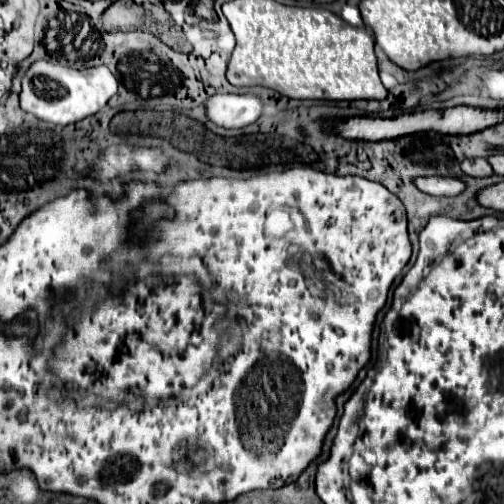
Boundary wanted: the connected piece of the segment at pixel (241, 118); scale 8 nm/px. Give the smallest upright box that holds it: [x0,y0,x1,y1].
[207,95,263,129]

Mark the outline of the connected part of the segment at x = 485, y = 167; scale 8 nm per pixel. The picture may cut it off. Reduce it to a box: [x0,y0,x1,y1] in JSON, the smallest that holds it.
[461,159,493,177]

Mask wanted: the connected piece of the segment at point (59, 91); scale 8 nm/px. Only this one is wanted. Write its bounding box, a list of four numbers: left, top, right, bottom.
[19,61,117,125]

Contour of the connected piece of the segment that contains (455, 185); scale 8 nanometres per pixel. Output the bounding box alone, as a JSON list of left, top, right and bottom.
[415,177,467,197]

